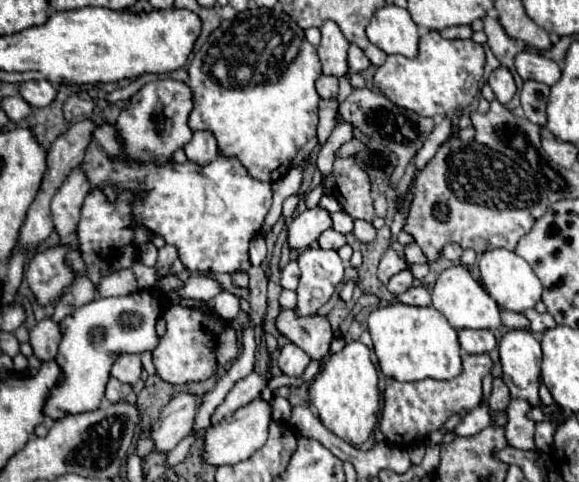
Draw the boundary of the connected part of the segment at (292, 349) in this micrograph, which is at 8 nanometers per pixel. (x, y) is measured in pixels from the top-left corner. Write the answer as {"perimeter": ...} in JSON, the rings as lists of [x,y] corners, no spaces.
{"perimeter":[[[286,344],[280,350],[278,368],[282,370],[282,374],[286,374],[286,376],[302,376],[302,372],[306,370],[308,364],[310,364],[310,356],[306,352],[302,352],[298,346]]]}

